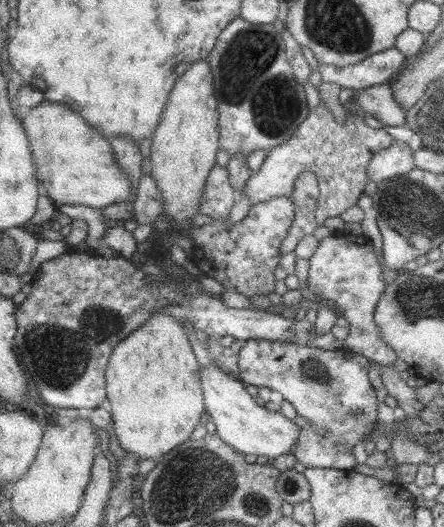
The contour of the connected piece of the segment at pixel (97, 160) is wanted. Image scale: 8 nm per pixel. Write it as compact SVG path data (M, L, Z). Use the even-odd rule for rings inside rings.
M45 99L41 105L30 110L23 110L21 120L28 136L36 177L44 185L48 197L56 205L81 205L101 209L112 203L132 201L130 178L114 159L114 152L108 139L104 139L98 131L94 131L78 113L70 110L66 105Z

